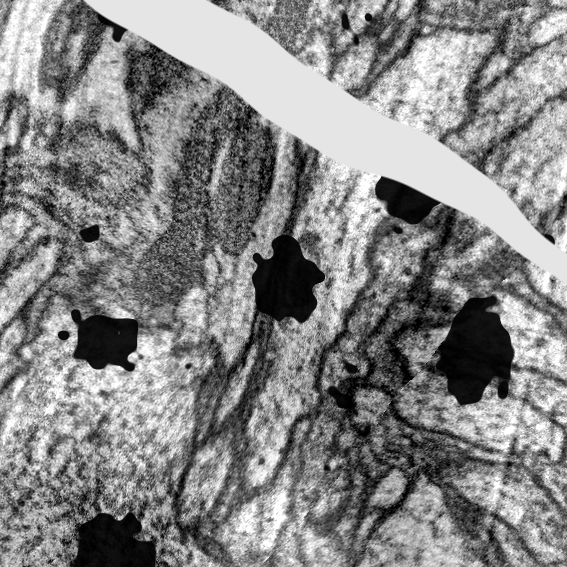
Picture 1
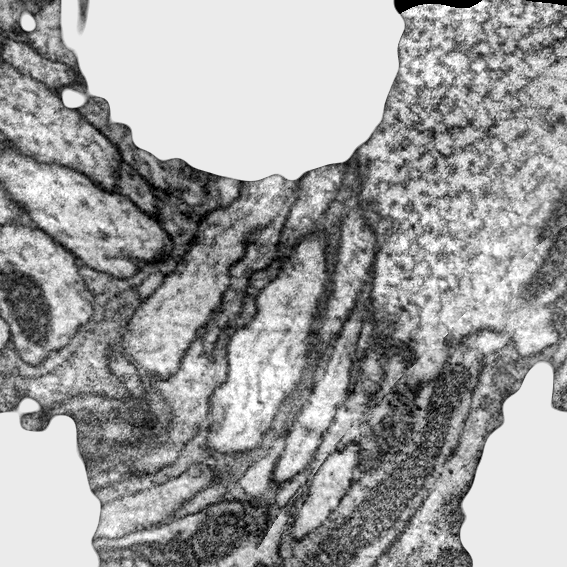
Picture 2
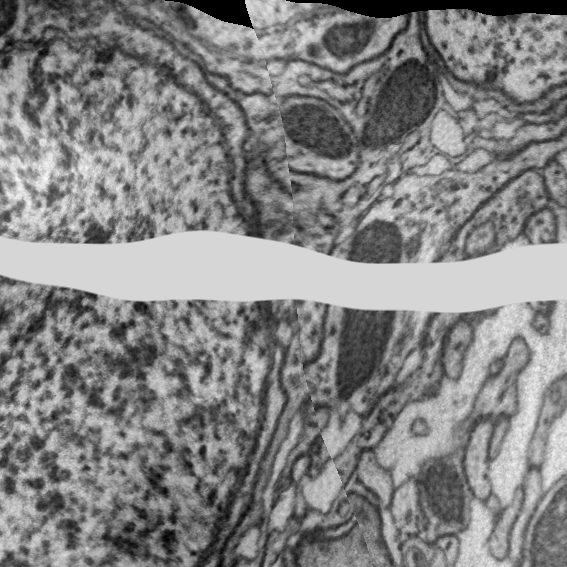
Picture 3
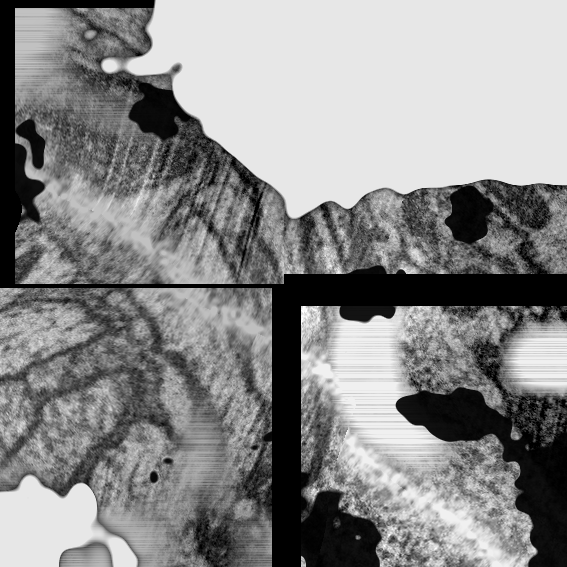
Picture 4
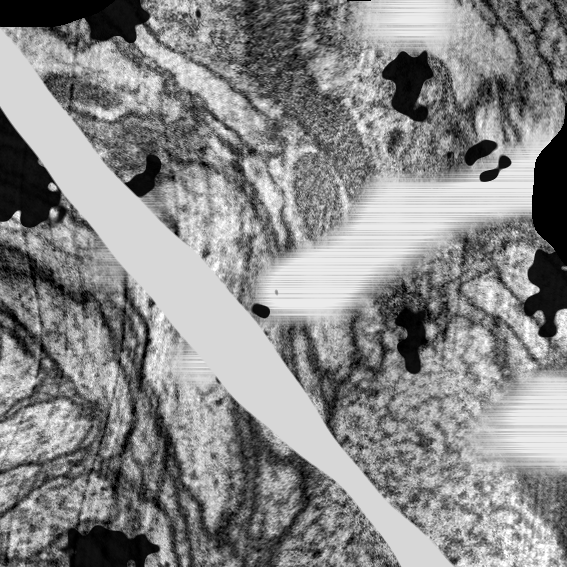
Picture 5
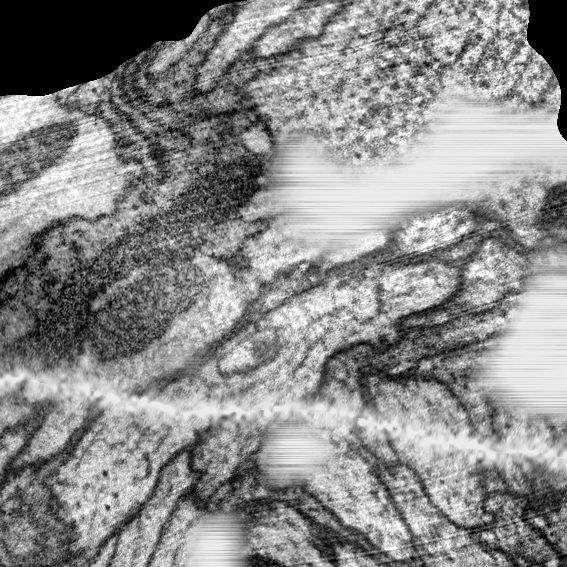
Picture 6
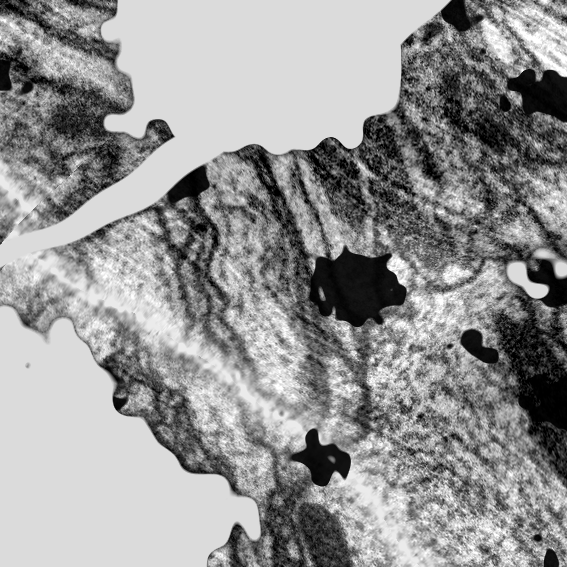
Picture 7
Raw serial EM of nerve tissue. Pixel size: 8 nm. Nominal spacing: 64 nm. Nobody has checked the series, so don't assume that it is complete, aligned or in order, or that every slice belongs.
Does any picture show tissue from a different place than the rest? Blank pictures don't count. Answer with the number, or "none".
3

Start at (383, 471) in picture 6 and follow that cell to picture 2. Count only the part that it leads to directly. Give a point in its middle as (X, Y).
(46, 127)

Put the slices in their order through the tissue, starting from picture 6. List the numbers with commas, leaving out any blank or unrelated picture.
6, 1, 5, 7, 2, 4

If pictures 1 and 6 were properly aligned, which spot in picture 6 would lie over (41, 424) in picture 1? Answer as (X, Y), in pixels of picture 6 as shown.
(351, 75)

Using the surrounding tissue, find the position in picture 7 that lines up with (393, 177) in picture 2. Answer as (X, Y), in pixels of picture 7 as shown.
(368, 453)

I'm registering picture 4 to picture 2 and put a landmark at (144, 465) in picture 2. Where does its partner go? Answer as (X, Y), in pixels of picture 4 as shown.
(185, 130)

